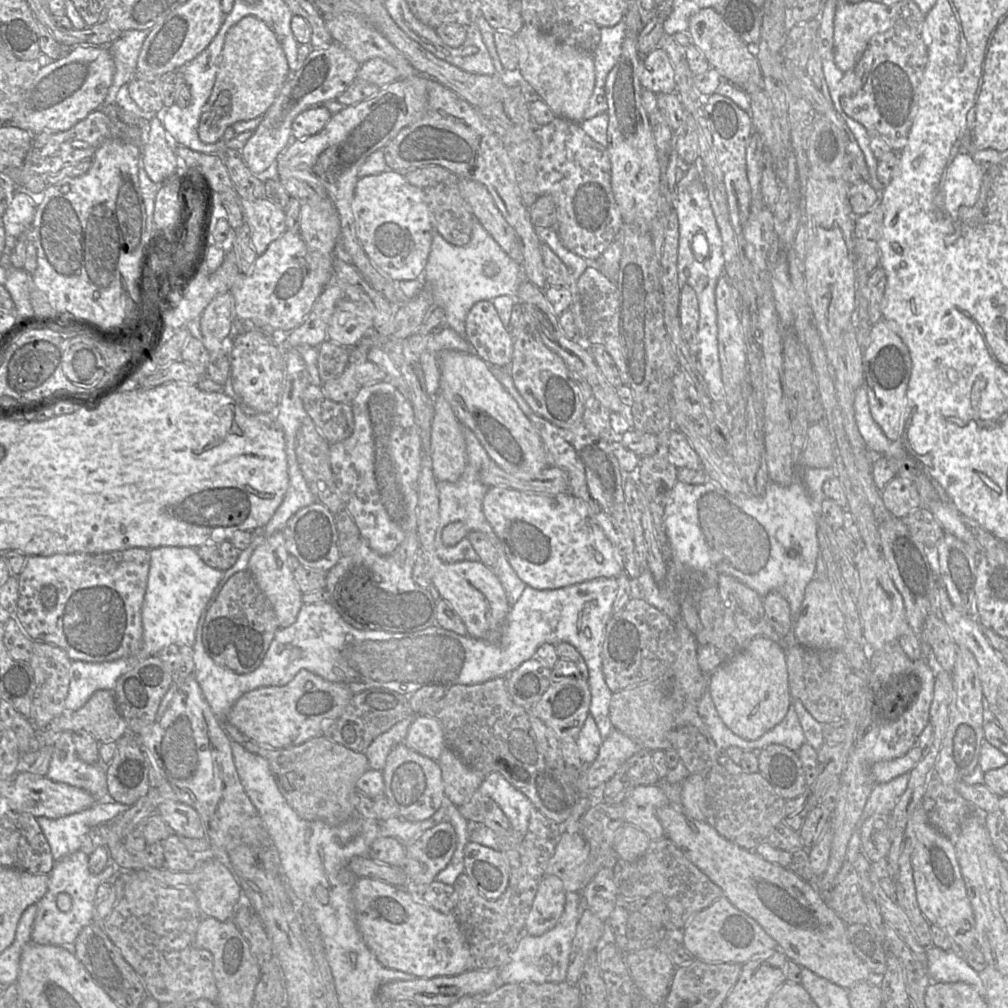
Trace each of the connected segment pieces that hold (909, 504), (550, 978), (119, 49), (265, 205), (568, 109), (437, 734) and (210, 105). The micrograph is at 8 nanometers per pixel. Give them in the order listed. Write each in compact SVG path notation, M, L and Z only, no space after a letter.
M896 476L881 490L881 498L891 515L903 518L922 507L918 490L912 480Z
M566 892L564 911L556 926L541 936L522 933L508 962L500 968L496 987L520 982L563 982L566 981L571 946L579 920L580 895L578 892Z
M128 30L121 32L116 40L106 46L114 60L114 74L102 107L116 105L119 89L127 85L136 73L138 55L146 35L146 30Z
M240 197L251 243L256 254L262 255L270 243L287 230L285 213L267 199L247 200Z
M525 23L515 35L519 53L518 71L535 94L558 118L581 122L595 86L593 54L559 42L553 36Z
M417 714L408 728L403 743L409 749L438 761L445 748L444 731L438 720Z
M257 17L241 19L225 36L215 83L199 121L201 141L216 143L234 123L262 117L276 100L289 73L284 49L273 30Z

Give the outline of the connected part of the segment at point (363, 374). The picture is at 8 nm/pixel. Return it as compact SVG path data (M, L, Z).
M372 362L348 363L338 377L322 383L320 388L329 400L350 405L361 388L386 379L386 373Z

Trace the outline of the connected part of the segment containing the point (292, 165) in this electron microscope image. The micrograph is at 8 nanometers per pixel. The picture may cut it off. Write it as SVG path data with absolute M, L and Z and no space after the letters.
M418 77L413 82L401 79L379 88L374 96L360 103L345 106L333 114L325 127L317 134L293 139L278 156L277 164L296 171L307 171L322 183L325 195L332 202L339 220L339 245L345 257L358 270L362 278L394 307L408 300L396 284L375 268L362 249L356 235L355 220L351 208L358 171L367 158L382 150L403 128L418 120L427 105L427 80Z

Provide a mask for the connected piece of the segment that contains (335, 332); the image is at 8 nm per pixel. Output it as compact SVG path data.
M343 298L333 311L326 340L353 348L370 332L373 332L373 320L368 309Z

